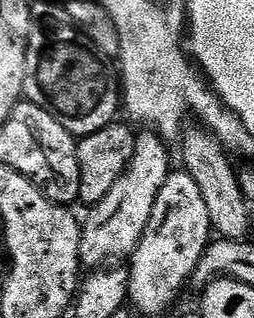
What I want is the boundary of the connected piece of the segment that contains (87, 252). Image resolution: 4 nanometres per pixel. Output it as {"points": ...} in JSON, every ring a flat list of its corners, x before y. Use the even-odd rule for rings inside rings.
{"points":[[146,129,136,138,136,149,129,168,120,181,112,187,108,197,89,208,90,216,82,223,80,257,83,268,102,269,115,261,129,260,144,237,148,217,152,217,152,205,164,189,164,181,170,176,170,151,167,140],[143,134,143,135,142,135]]}

